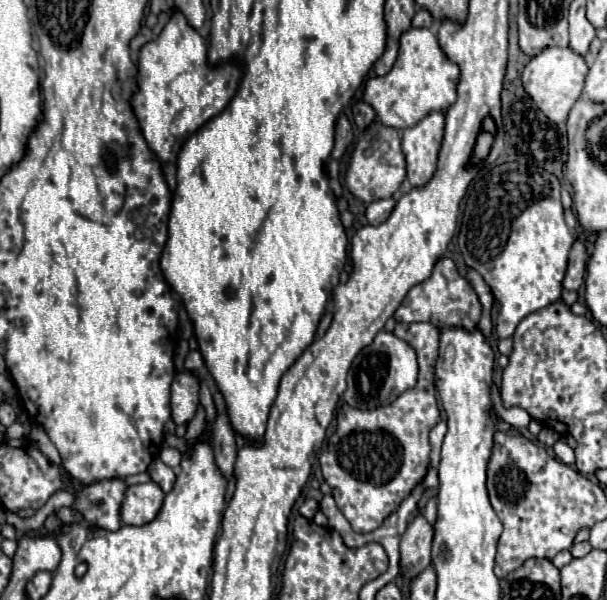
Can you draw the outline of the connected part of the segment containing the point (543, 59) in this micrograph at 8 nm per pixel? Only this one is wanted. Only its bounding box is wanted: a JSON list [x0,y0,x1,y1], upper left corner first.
[523,48,589,122]

